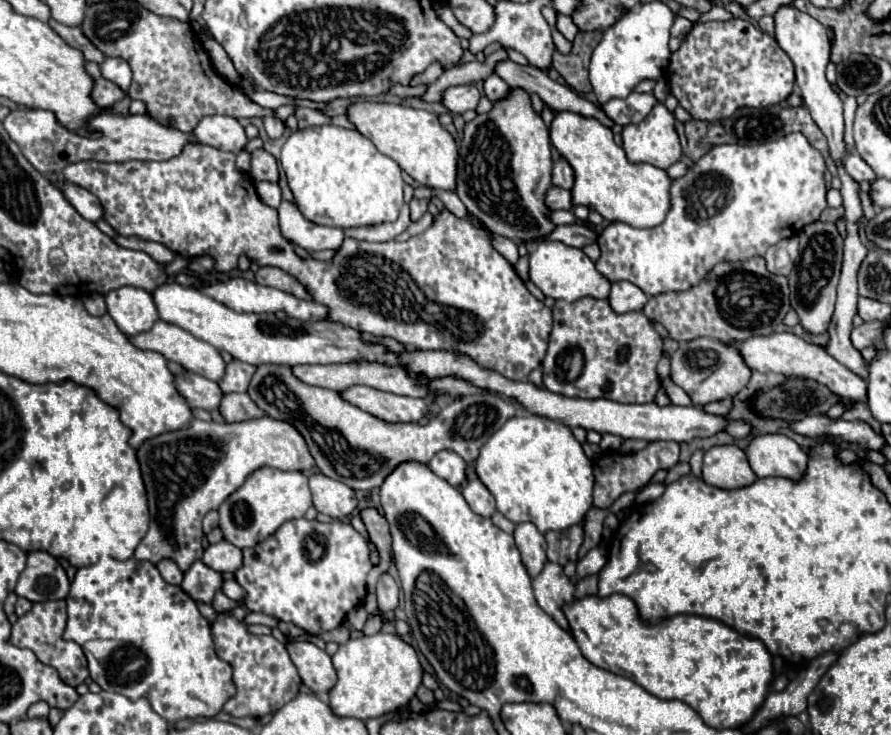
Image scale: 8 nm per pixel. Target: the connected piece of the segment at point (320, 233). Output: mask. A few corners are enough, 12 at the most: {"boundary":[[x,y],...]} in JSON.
{"boundary":[[286,199],[278,207],[282,237],[306,253],[338,249],[344,231],[306,221]]}

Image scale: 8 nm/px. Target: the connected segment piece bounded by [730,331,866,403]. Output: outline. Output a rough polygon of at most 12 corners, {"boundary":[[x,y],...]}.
{"boundary":[[786,331],[730,343],[750,369],[866,401],[866,381]]}

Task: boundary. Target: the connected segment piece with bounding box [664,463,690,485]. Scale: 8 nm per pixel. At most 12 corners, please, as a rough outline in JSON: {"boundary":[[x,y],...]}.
{"boundary":[[678,463],[664,479],[664,485],[674,483],[690,473],[690,465]]}

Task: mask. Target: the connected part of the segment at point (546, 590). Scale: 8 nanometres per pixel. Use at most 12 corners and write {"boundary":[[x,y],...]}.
{"boundary":[[546,563],[532,579],[538,605],[562,629],[562,605],[574,599],[574,585],[558,563]]}

